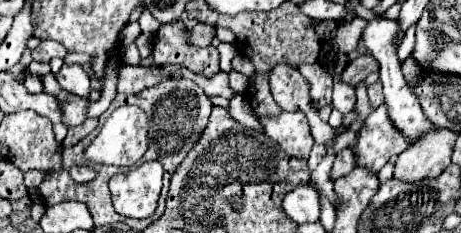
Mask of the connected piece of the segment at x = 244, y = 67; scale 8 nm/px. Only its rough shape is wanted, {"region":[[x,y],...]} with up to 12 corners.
{"region":[[244,55],[234,57],[232,67],[248,79],[254,75],[254,65]]}

